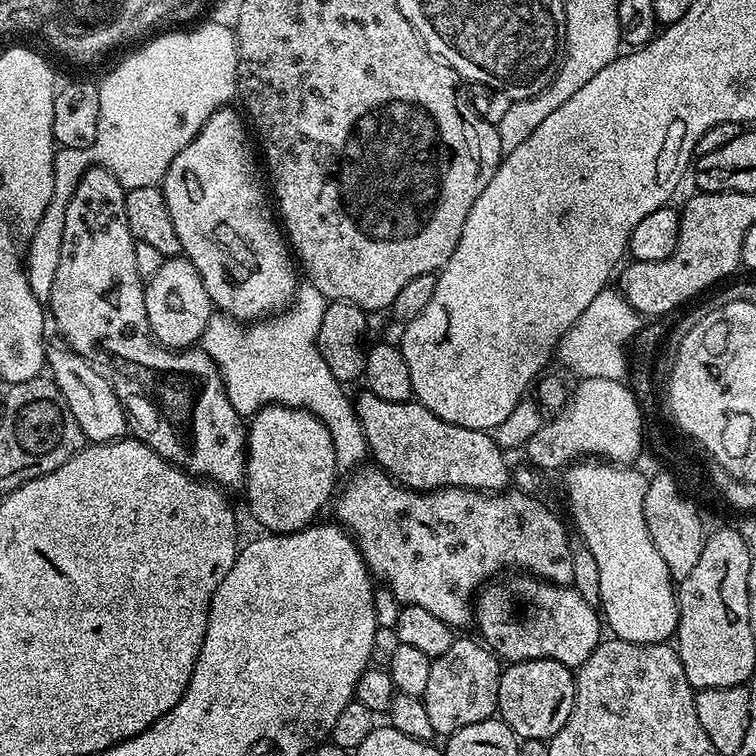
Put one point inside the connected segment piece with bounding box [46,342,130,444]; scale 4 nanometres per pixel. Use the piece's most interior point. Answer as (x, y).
(88, 391)

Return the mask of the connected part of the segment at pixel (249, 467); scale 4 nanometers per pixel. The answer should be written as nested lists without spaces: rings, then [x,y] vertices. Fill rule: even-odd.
[[[268,404],[247,421],[244,475],[248,508],[265,533],[301,532],[313,523],[337,491],[336,472],[330,430],[305,408]]]

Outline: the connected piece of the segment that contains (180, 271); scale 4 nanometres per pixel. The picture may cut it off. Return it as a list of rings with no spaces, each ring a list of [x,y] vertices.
[[[183,255],[165,259],[164,265],[144,285],[148,331],[157,344],[183,350],[195,345],[208,328],[214,305],[207,296],[203,278]]]

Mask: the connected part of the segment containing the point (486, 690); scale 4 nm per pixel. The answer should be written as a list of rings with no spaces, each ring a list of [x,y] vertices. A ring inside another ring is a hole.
[[[453,639],[446,654],[435,657],[430,666],[430,679],[426,682],[423,702],[430,726],[434,726],[436,736],[453,736],[462,726],[474,726],[474,722],[491,720],[497,715],[498,682],[502,671],[501,661],[491,648],[479,639]]]

